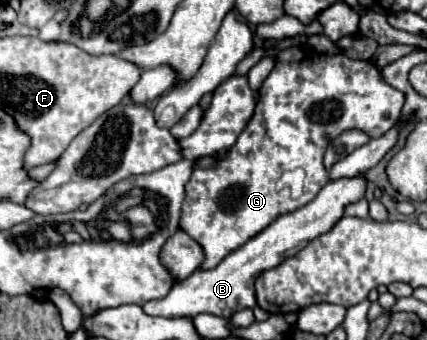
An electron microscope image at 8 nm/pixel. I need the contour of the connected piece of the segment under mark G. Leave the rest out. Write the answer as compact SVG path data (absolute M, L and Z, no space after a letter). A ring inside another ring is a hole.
M288 46L276 54L276 64L266 76L258 90L258 102L252 118L238 136L236 144L216 154L216 164L212 168L196 168L186 184L186 198L182 202L180 230L192 236L204 250L206 260L202 266L214 268L218 262L234 252L238 246L246 244L254 234L262 232L280 214L292 212L308 204L320 188L328 182L328 172L322 164L322 156L330 140L340 136L344 130L362 130L370 138L382 136L398 120L406 96L384 82L380 68L370 60L350 60L344 54L326 56L310 48ZM302 168L306 172L304 190L298 198L290 196L290 190L278 190L276 182L286 170Z

